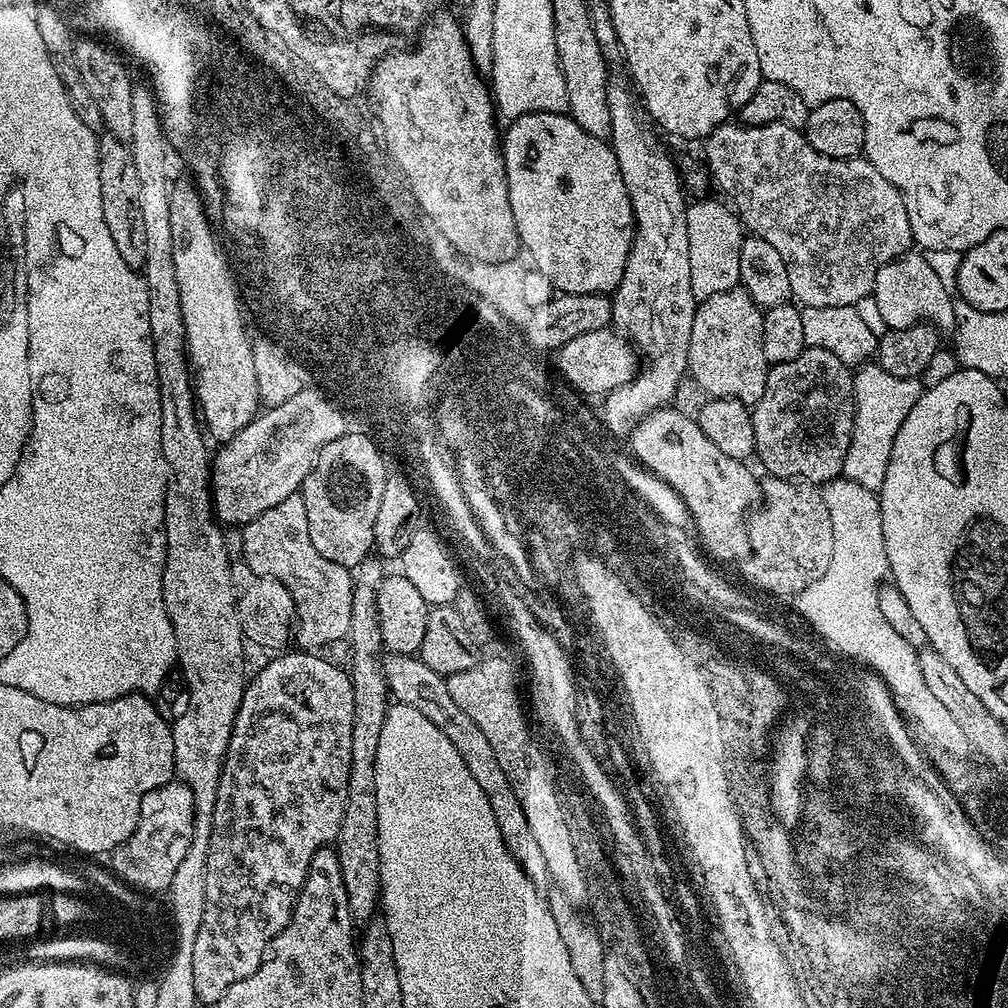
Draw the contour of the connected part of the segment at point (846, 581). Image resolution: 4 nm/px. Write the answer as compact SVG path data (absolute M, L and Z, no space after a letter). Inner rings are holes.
M845 478L829 480L822 488L826 510L830 510L830 526L834 526L834 558L830 558L830 566L822 578L812 584L807 584L802 591L800 603L794 606L795 610L804 609L812 618L813 624L828 640L837 644L838 648L852 655L862 656L871 664L876 664L884 677L891 682L895 692L904 695L904 660L912 660L917 649L901 638L886 622L882 610L878 608L878 594L880 585L885 583L889 575L886 546L882 534L882 514L880 513L880 498L877 493L866 490L866 486L858 486L858 482Z

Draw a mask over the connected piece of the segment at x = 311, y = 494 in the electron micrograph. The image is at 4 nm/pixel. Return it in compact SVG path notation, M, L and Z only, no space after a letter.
M348 430L331 441L316 454L313 468L302 485L314 550L318 550L322 558L330 558L330 562L338 562L349 570L363 562L376 543L374 518L378 518L381 505L384 461L380 449L372 447L368 435L367 431Z

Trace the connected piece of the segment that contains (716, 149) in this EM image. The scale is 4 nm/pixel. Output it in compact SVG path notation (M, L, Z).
M729 122L715 128L714 131L703 141L704 158L707 169L710 171L711 179L729 196L731 207L738 213L741 224L751 235L766 238L778 254L782 254L782 262L786 262L786 274L790 274L790 290L795 303L803 307L832 307L852 306L862 298L872 294L872 287L876 281L878 270L886 266L899 256L906 255L913 247L912 229L910 228L910 214L906 214L906 202L904 195L882 174L882 170L874 170L871 159L853 158L843 160L842 158L830 158L826 154L818 154L814 146L804 136L803 131L791 128L785 124L767 124L766 126L754 126L749 128L739 122Z

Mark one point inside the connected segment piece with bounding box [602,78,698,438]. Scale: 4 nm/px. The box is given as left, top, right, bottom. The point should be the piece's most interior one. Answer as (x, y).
(653, 306)

